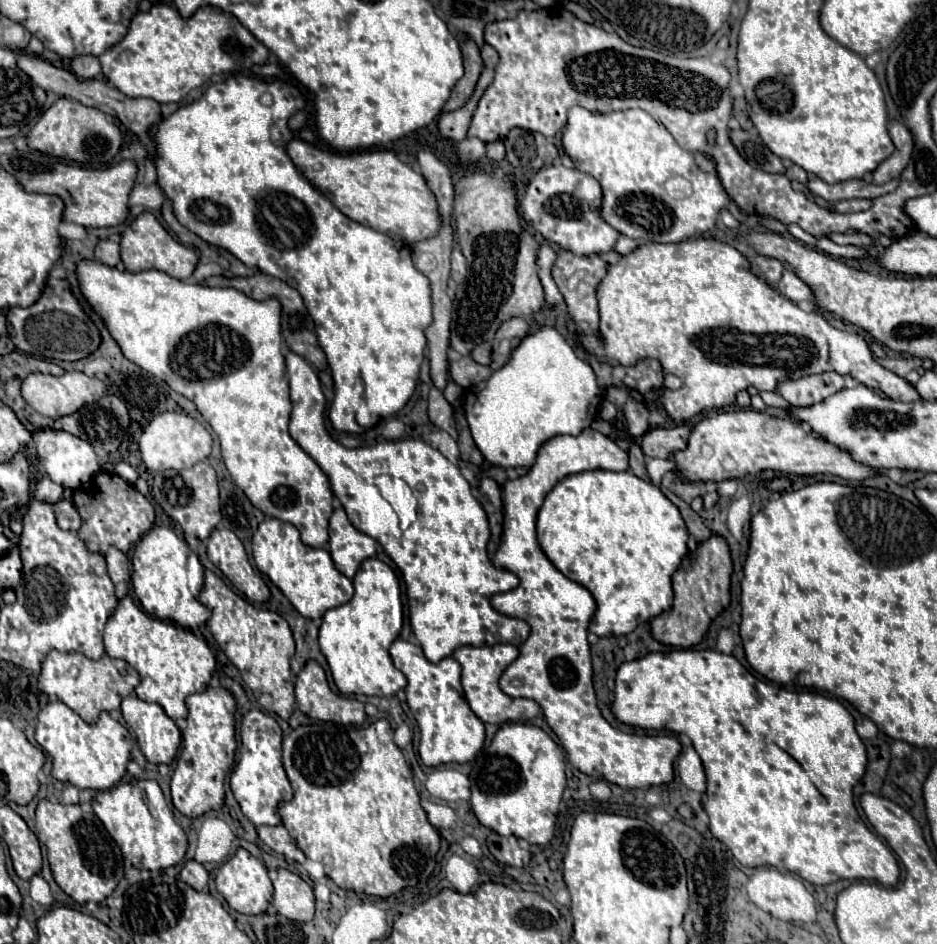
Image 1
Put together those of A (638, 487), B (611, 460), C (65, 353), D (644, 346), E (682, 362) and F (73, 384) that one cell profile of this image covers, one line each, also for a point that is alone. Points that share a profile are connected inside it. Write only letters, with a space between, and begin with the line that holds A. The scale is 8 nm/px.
A
B
C
D E
F

